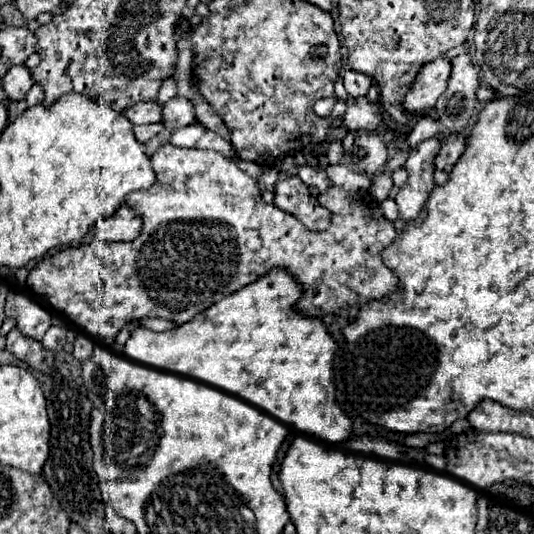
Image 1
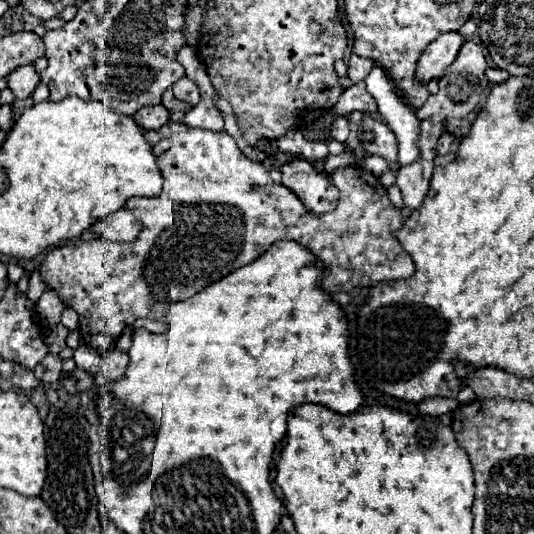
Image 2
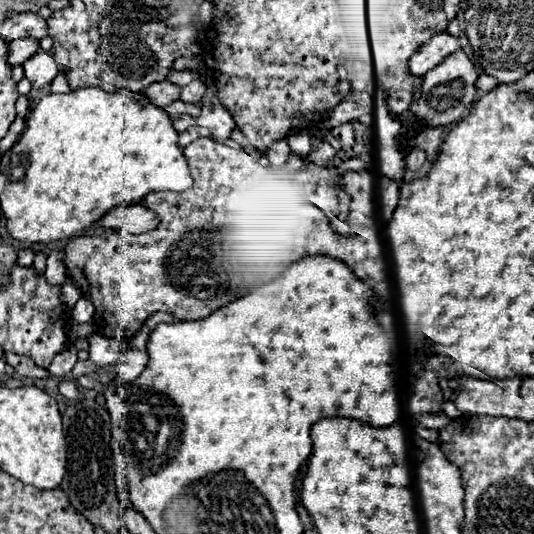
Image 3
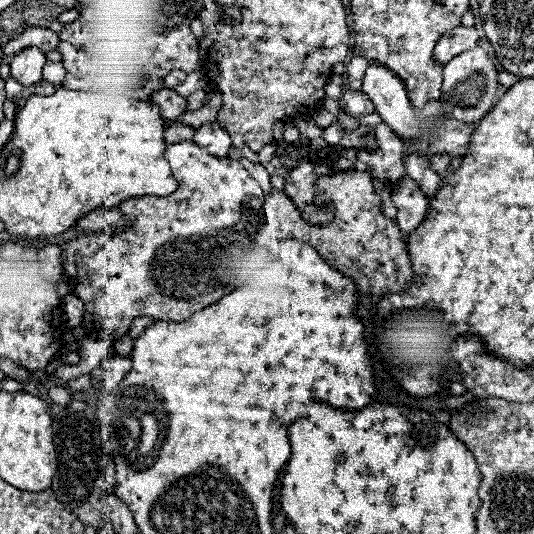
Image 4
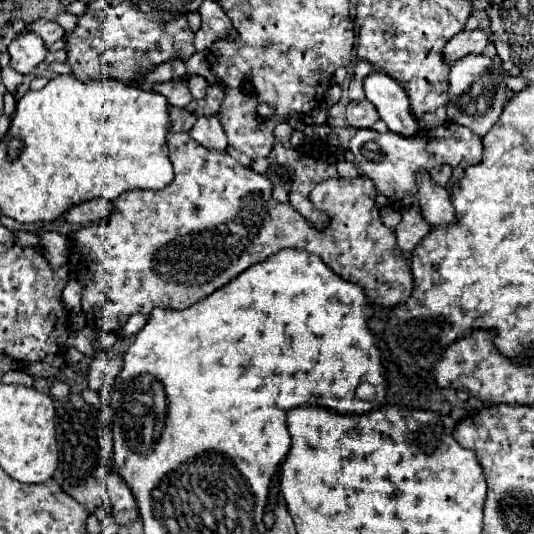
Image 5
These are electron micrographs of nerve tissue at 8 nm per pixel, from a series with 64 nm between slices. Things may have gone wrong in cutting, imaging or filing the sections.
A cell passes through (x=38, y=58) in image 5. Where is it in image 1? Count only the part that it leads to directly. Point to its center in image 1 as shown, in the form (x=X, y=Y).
(x=17, y=84)

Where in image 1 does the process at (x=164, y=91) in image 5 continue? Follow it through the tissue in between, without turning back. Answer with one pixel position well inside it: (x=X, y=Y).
(x=142, y=114)

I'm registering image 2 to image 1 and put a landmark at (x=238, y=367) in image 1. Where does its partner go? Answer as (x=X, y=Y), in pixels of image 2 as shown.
(x=243, y=343)

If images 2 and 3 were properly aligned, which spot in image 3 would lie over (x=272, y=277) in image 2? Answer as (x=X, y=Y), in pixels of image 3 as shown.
(x=298, y=295)

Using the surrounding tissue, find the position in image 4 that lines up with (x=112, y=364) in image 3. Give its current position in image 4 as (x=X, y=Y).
(x=98, y=367)

